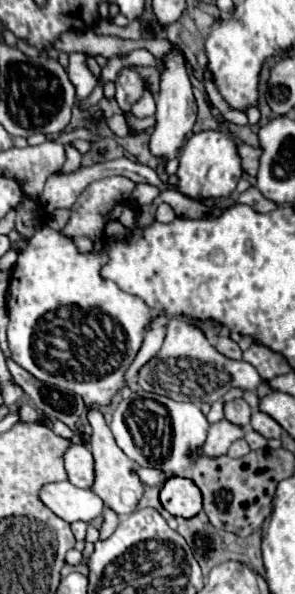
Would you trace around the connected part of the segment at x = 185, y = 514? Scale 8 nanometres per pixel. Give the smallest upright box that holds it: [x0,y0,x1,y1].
[159,477,203,519]

